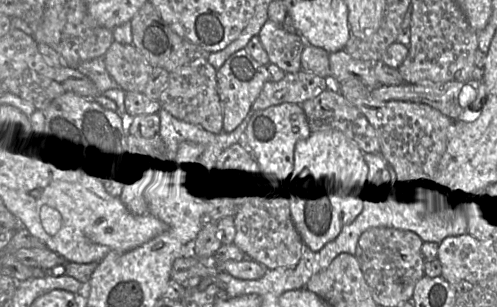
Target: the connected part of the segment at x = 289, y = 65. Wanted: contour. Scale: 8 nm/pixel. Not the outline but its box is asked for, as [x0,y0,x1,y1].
[258,19,305,73]

